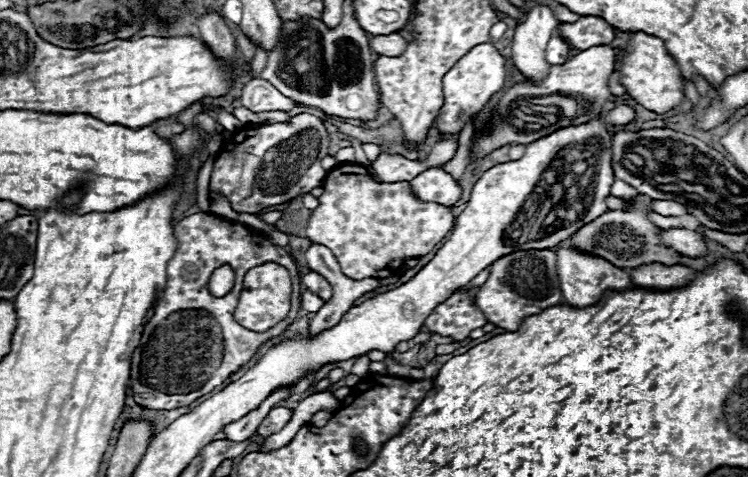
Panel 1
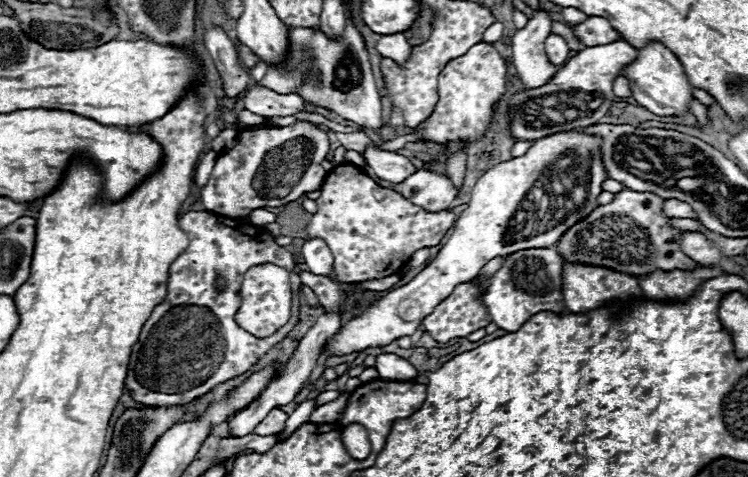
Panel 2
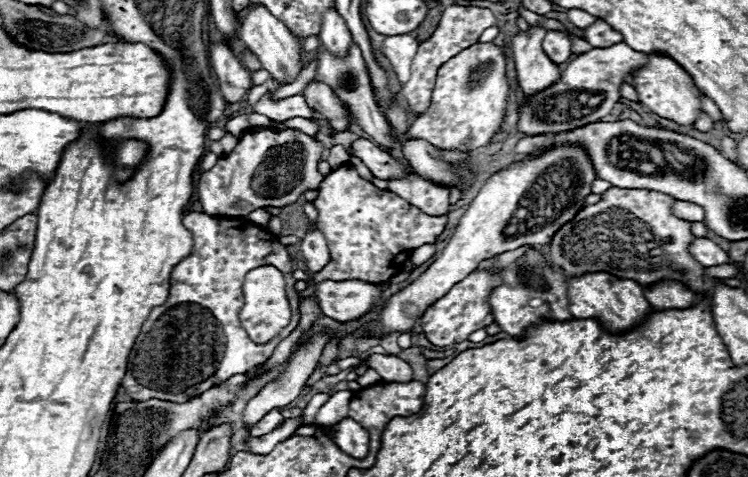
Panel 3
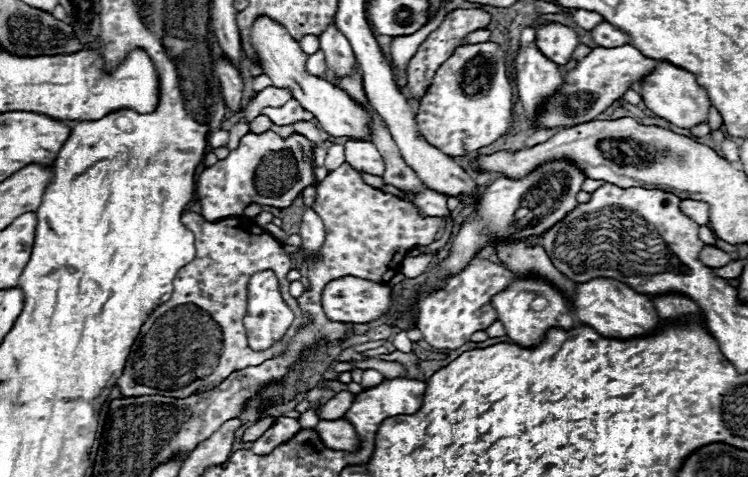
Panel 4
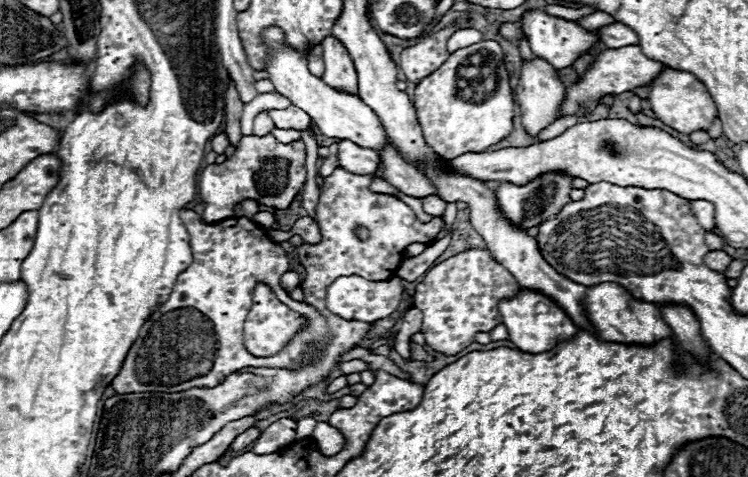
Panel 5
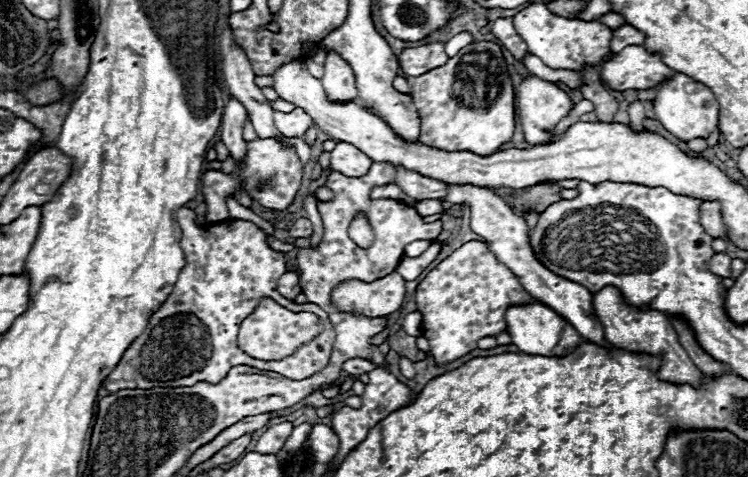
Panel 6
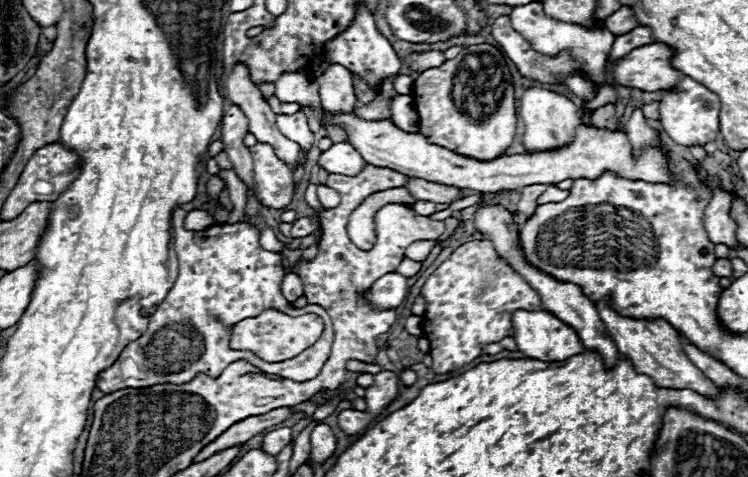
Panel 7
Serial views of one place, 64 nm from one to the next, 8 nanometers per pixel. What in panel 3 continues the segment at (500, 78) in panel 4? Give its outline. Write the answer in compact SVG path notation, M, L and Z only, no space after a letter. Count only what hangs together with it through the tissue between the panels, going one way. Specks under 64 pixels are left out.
M478 42L462 50L458 56L450 58L436 76L436 86L432 90L430 108L418 116L406 138L426 140L438 148L468 152L490 142L498 132L504 118L504 108L508 102L508 82L506 82L506 60L498 46L492 42Z

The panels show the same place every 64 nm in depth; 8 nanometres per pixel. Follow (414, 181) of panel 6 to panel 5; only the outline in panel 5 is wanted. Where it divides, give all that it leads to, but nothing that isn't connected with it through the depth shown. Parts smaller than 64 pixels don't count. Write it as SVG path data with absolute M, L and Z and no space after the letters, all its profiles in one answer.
M388 144L382 152L380 158L384 162L384 178L388 184L392 184L394 188L398 188L400 192L414 196L414 198L424 198L430 194L436 194L434 186L428 182L426 176L422 176L414 166L406 164L398 150Z

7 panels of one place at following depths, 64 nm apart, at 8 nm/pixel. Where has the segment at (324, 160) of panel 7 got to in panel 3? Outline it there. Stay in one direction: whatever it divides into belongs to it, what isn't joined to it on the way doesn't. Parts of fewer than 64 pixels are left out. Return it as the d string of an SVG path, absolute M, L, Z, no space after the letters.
M356 140L352 146L354 146L352 154L358 156L370 168L370 172L380 180L396 180L396 178L402 178L412 172L410 164L406 160L392 158L388 152L380 150L370 140Z

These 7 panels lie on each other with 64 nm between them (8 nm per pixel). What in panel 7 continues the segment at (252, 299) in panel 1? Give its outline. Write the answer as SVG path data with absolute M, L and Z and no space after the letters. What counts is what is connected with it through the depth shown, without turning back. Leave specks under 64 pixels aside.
M274 308L262 312L256 318L246 318L234 326L230 346L234 350L250 350L258 358L266 362L280 362L286 358L296 356L310 344L314 344L324 332L324 322L316 314L304 314L304 316L288 316L284 312L278 312Z

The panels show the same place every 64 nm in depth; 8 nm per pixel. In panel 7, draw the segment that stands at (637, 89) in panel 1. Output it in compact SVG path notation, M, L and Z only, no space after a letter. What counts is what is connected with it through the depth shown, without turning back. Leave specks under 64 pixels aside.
M684 76L682 82L674 90L666 90L664 98L660 100L660 122L664 132L682 146L694 144L708 144L718 136L718 112L720 112L720 98L708 90L706 86L698 84L696 80Z

